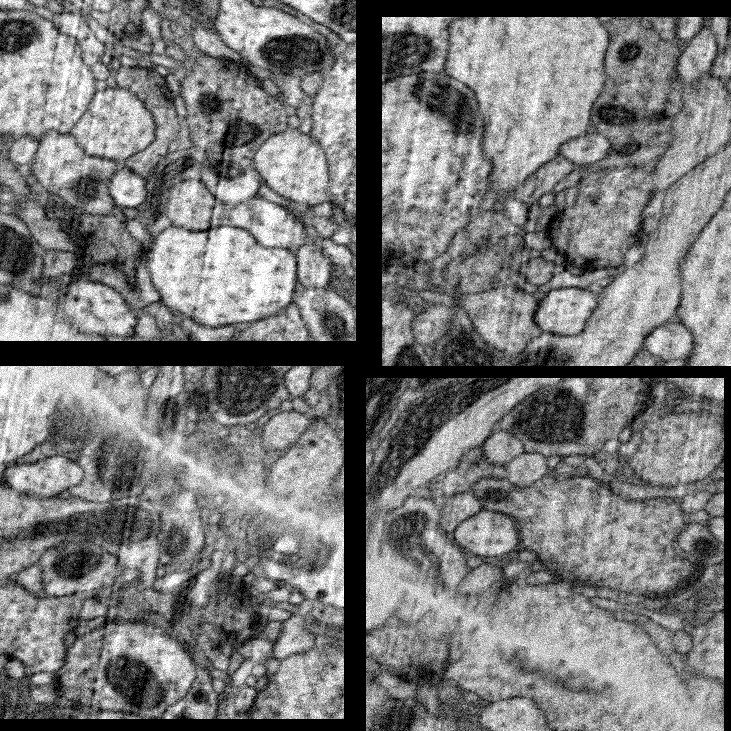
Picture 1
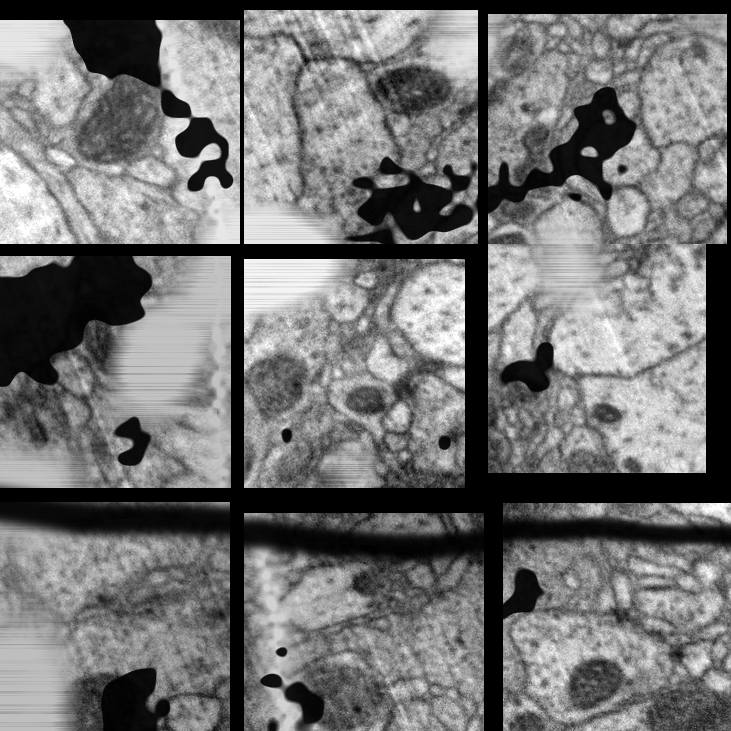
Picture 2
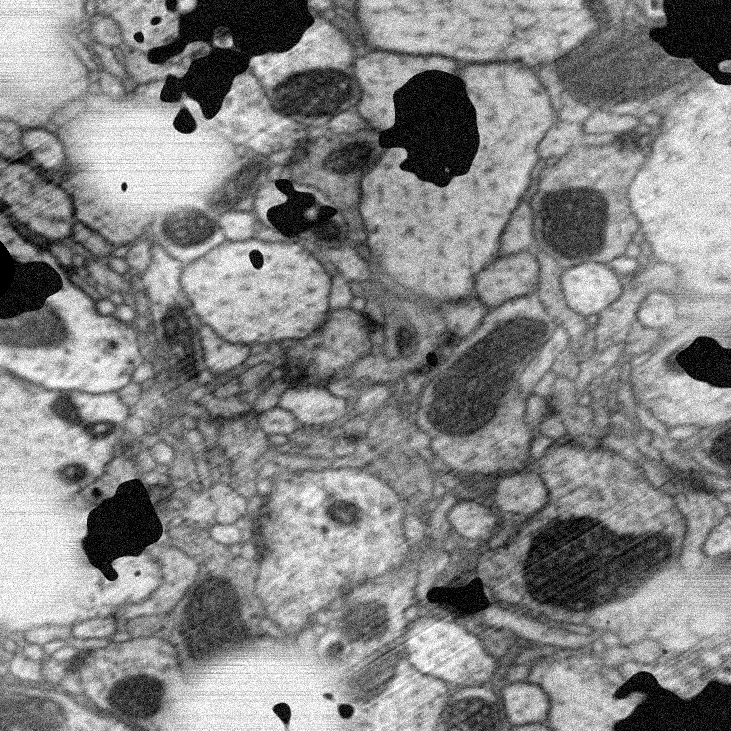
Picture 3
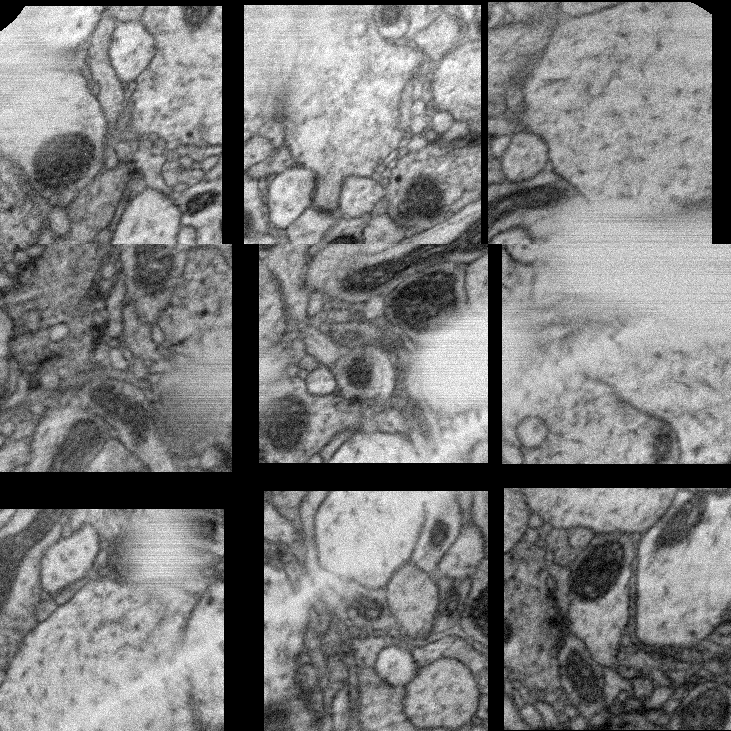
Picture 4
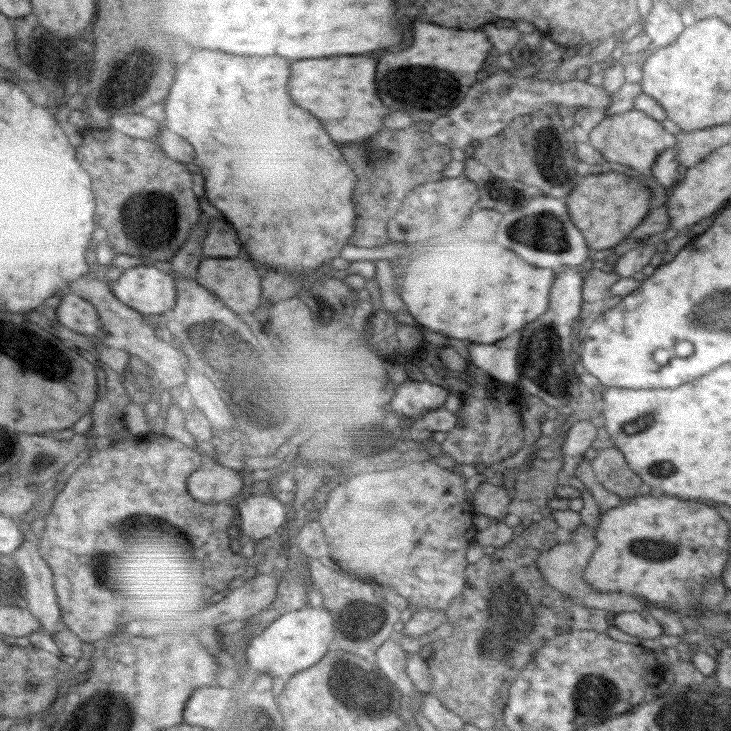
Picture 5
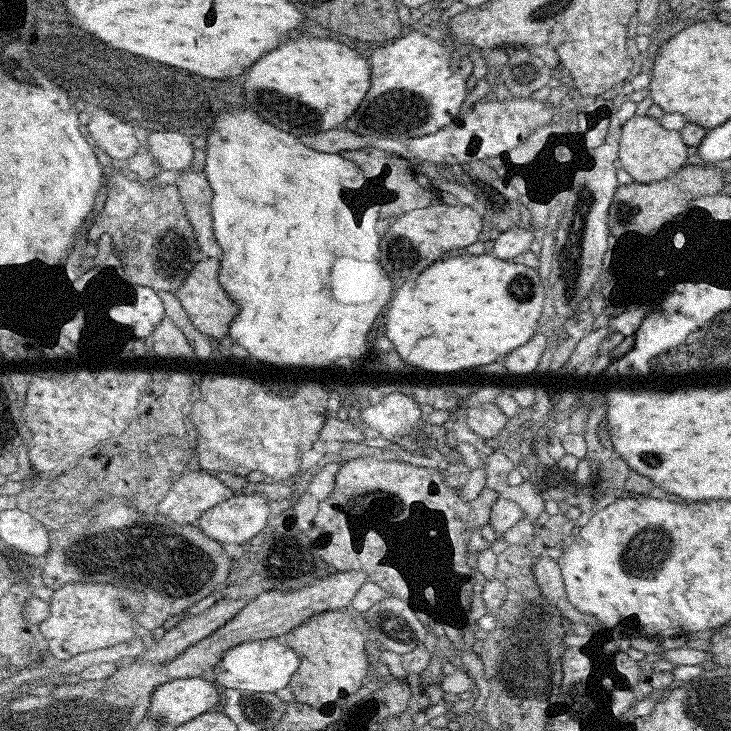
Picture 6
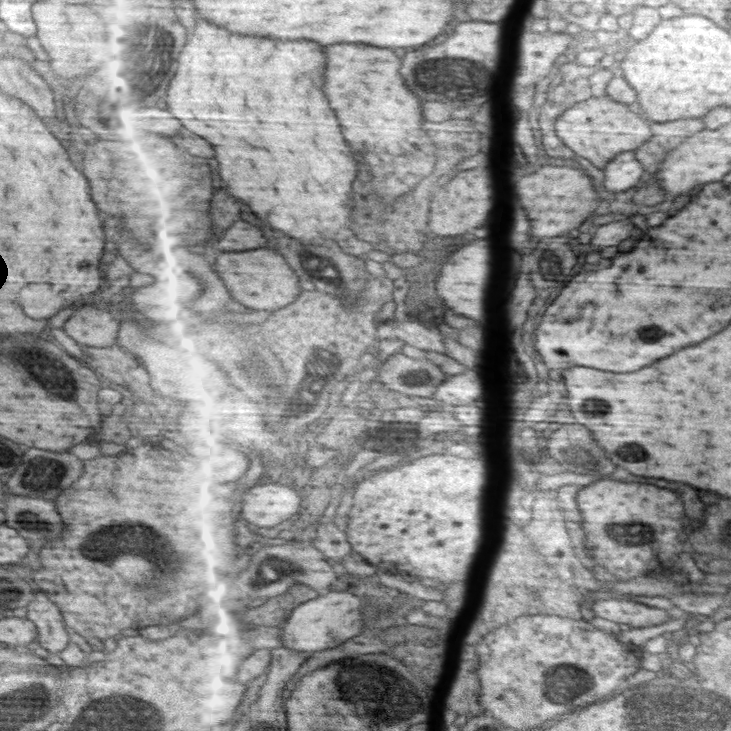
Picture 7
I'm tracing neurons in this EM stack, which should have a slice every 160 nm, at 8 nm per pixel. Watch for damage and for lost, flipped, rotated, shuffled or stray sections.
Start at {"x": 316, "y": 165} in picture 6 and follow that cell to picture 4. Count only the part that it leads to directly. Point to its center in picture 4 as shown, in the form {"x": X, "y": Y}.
{"x": 722, "y": 386}

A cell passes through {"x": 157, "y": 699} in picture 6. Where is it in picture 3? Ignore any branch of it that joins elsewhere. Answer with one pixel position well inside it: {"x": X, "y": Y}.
{"x": 523, "y": 703}

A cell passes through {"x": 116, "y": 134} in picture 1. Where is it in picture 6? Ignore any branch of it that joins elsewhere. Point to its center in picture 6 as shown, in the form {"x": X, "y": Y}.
{"x": 648, "y": 153}

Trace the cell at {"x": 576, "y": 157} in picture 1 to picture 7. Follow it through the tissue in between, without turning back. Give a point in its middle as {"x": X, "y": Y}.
{"x": 158, "y": 120}

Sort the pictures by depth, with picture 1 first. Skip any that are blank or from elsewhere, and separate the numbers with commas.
1, 4, 2, 7, 5, 3, 6

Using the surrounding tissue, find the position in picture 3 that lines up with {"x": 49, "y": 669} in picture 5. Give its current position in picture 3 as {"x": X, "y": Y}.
{"x": 681, "y": 669}

